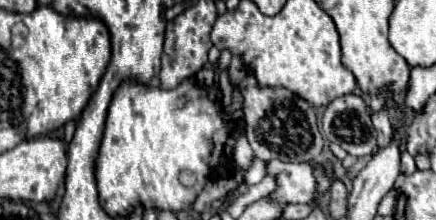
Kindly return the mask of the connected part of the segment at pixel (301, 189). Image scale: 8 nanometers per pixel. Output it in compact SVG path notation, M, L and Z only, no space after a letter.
M280 160L266 162L266 174L276 178L276 190L268 194L278 204L308 204L316 198L316 180L310 164L286 164Z

